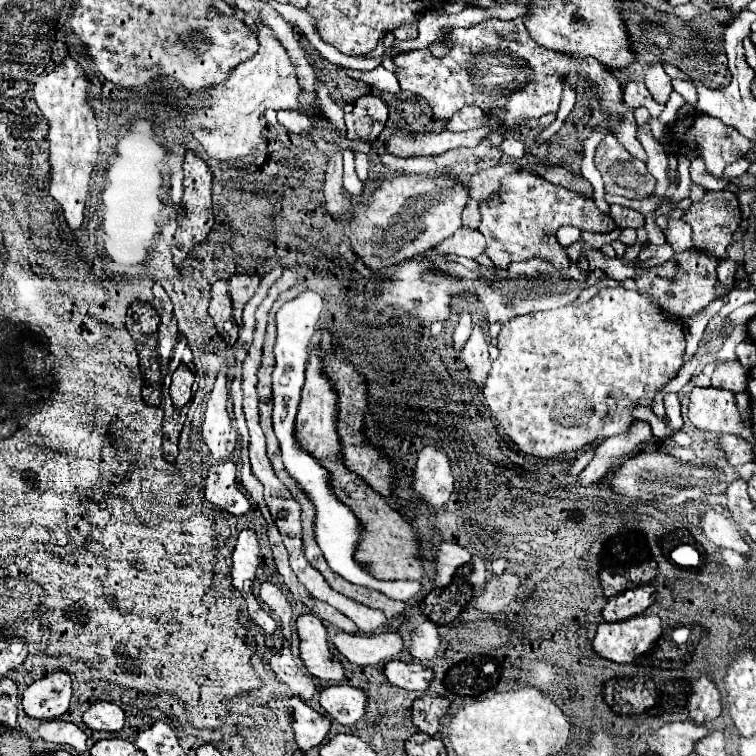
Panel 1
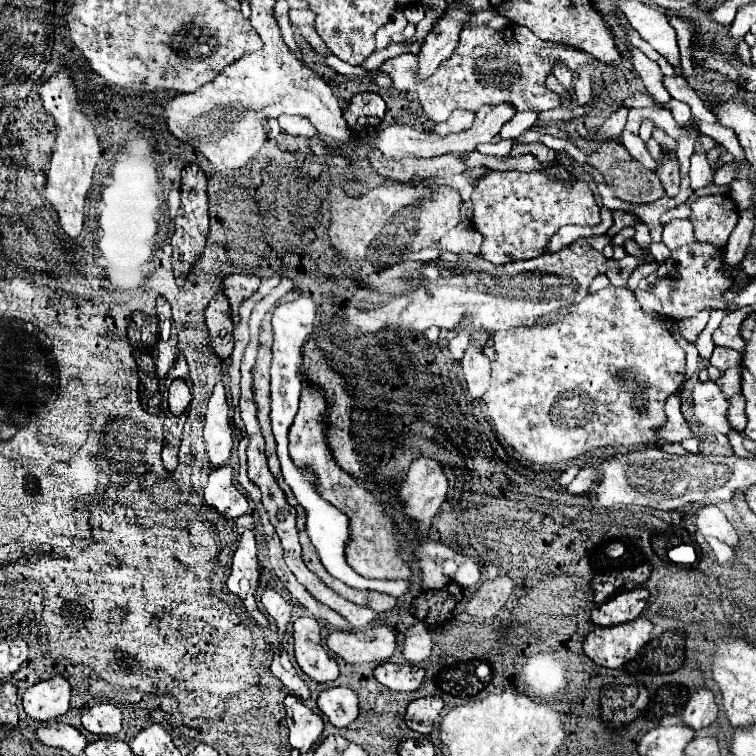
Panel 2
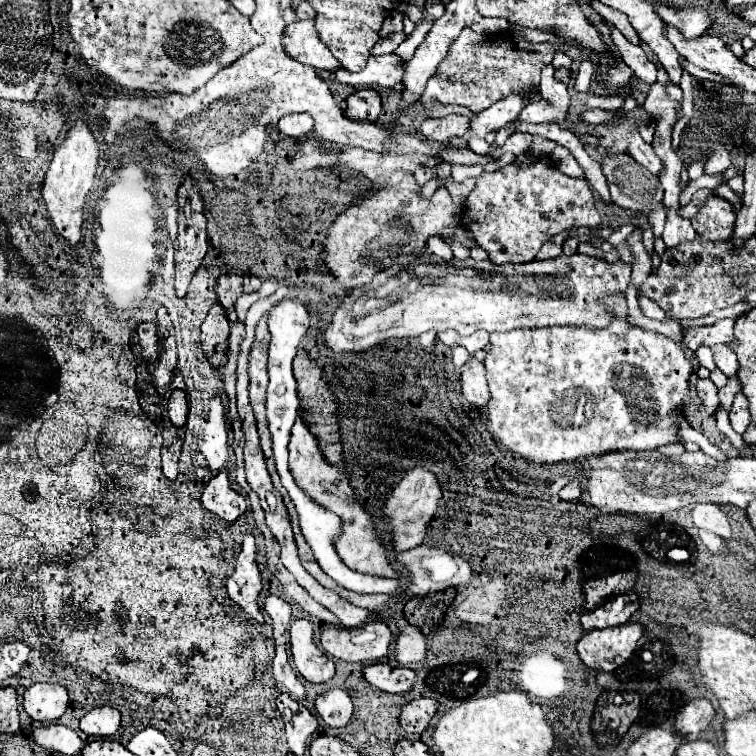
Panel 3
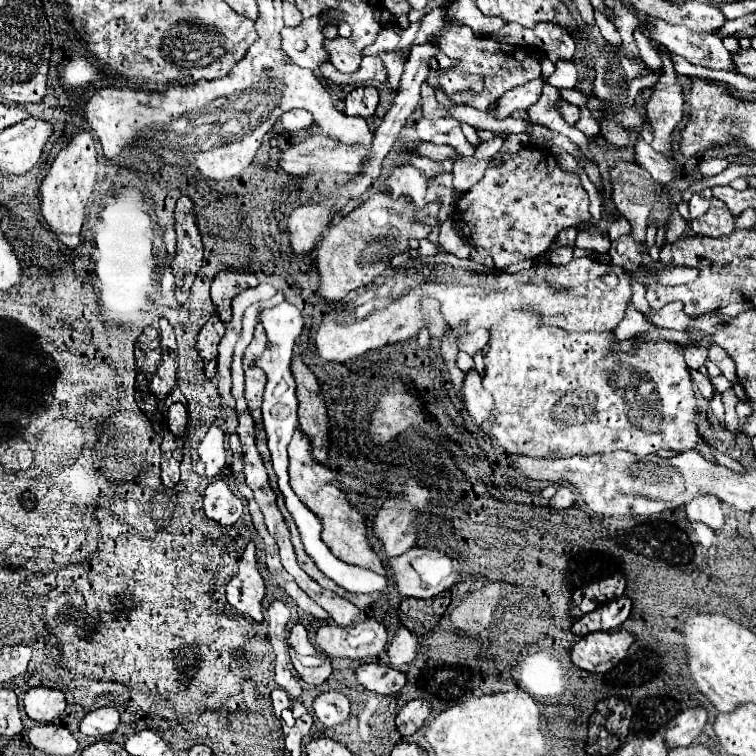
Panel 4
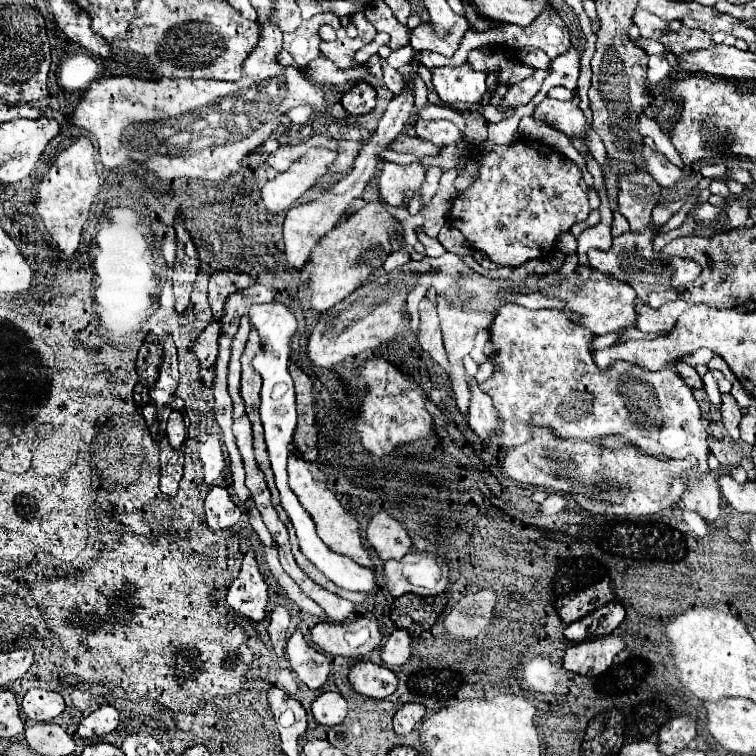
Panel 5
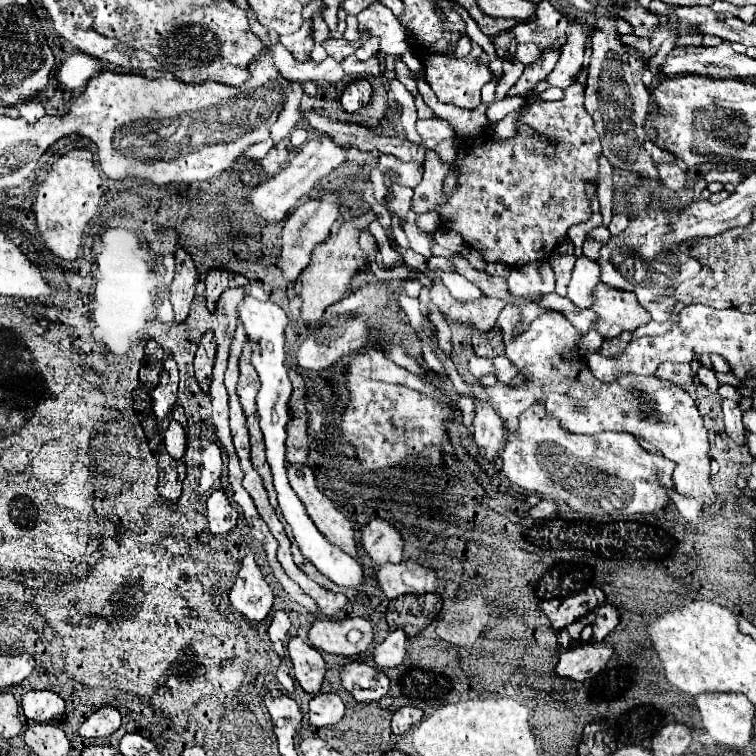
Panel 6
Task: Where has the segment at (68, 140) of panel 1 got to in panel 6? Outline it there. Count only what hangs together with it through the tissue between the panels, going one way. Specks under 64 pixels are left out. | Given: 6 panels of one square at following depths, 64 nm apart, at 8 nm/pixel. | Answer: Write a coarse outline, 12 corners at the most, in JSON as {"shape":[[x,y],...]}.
{"shape":[[92,152],[58,158],[34,208],[40,242],[76,260],[104,196]]}

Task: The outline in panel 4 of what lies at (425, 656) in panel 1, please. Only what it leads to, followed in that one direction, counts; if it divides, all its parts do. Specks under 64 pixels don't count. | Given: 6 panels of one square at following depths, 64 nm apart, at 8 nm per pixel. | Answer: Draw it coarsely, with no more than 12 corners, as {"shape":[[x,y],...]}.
{"shape":[[400,626],[388,644],[390,666],[412,662],[418,638]]}

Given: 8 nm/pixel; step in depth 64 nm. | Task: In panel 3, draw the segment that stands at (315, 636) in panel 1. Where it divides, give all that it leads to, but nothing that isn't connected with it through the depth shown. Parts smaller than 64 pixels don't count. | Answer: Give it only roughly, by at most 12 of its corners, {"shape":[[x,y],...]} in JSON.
{"shape":[[308,620],[290,628],[290,650],[308,682],[334,676],[334,660],[314,644]]}

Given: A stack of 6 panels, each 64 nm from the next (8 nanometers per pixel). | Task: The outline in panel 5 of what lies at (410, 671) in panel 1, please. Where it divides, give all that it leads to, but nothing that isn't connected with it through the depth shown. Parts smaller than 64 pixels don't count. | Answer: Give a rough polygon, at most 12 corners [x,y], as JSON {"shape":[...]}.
{"shape":[[356,662],[350,686],[368,698],[386,698],[396,690],[392,670]]}

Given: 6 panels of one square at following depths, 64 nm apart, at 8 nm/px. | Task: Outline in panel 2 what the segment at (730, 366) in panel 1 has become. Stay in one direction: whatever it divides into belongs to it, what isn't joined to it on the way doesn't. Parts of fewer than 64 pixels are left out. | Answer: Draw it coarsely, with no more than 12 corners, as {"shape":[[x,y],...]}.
{"shape":[[740,368],[726,370],[716,384],[730,400],[740,392]]}

